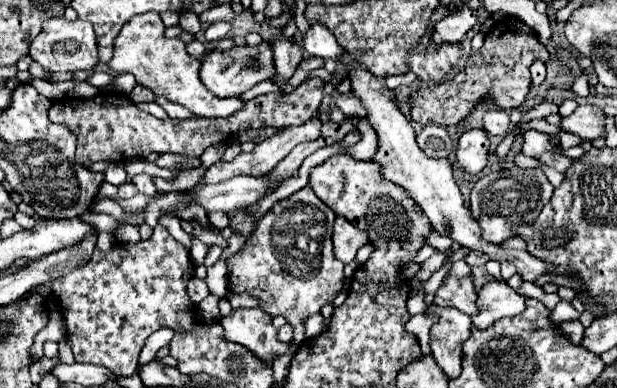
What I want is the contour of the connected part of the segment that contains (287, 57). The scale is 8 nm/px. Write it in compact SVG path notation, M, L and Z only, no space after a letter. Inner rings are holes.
M282 34L268 40L268 44L272 46L272 52L274 52L276 74L282 76L284 80L288 80L294 74L294 70L298 68L298 64L302 62L302 58L304 58L302 48L294 40L284 38Z

